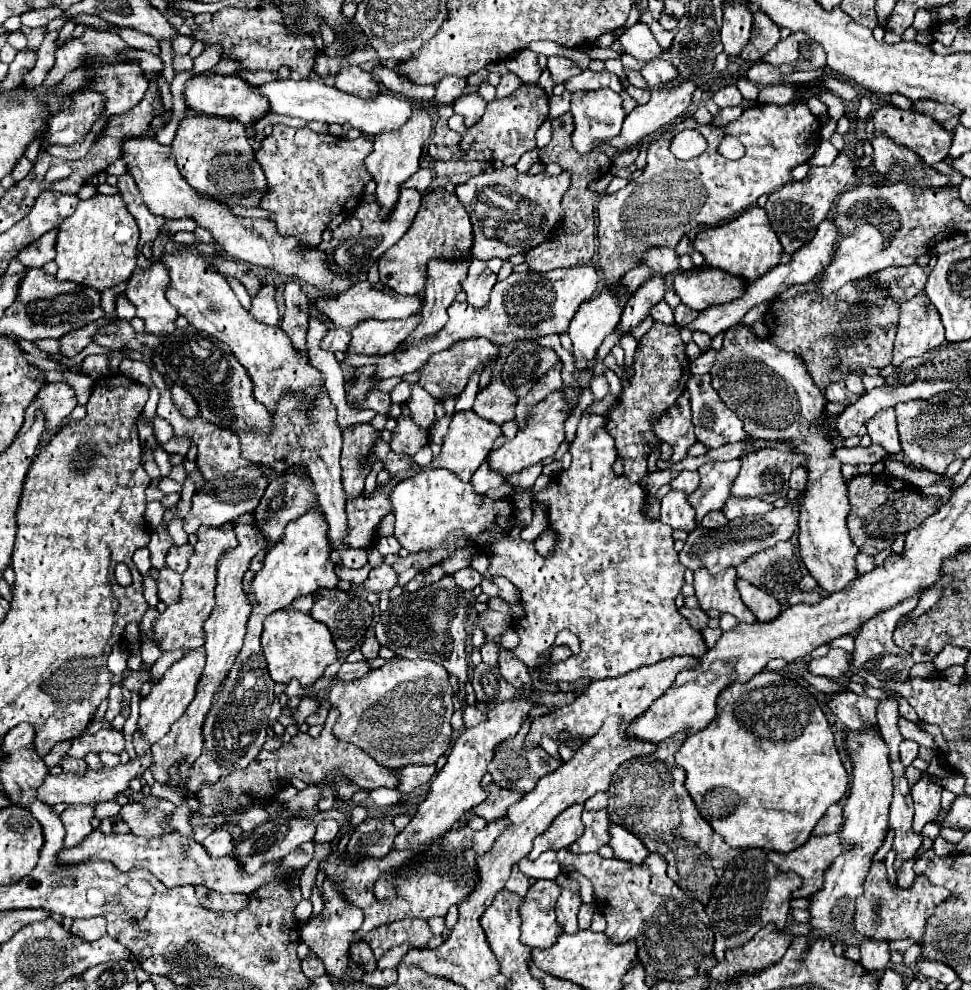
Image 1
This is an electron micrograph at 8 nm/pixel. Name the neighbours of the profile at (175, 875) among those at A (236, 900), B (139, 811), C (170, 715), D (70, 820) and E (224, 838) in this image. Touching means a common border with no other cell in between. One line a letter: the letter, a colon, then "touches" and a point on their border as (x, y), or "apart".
A: touches (221, 892)
B: touches (151, 837)
C: apart
D: touches (80, 841)
E: touches (210, 853)

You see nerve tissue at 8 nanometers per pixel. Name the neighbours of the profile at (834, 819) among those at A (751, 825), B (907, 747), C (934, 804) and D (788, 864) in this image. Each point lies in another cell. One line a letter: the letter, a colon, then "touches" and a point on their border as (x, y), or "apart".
A: touches (824, 814)
B: apart
C: apart
D: touches (825, 834)

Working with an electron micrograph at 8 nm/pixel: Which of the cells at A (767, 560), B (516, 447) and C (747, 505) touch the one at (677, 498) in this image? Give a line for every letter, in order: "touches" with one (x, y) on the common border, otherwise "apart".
A: apart
B: apart
C: apart

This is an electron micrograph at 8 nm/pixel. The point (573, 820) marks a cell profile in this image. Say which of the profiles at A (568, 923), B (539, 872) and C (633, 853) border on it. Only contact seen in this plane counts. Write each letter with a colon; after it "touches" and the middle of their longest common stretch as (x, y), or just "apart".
A: apart
B: touches (540, 854)
C: apart

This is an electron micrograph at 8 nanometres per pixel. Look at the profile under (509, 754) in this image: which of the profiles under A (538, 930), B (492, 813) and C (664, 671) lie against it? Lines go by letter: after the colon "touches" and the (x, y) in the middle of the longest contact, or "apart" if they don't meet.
A: apart
B: touches (507, 788)
C: touches (525, 738)

